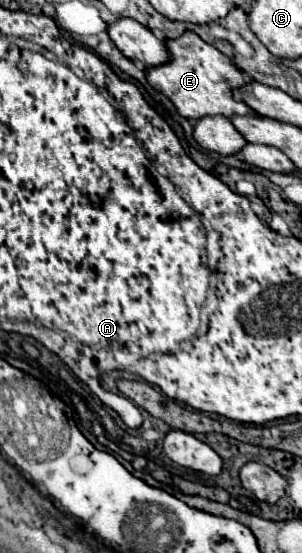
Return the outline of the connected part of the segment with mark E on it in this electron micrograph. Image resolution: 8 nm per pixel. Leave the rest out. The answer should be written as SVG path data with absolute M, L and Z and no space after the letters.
M185 32L181 38L167 40L167 46L173 54L173 60L163 66L149 68L147 80L155 90L171 98L171 102L175 104L181 116L189 120L199 120L201 116L213 116L213 114L223 114L227 118L231 118L233 114L235 116L259 116L245 102L239 102L233 98L233 92L243 88L251 80L225 54L221 54L211 44L203 42L193 32Z

